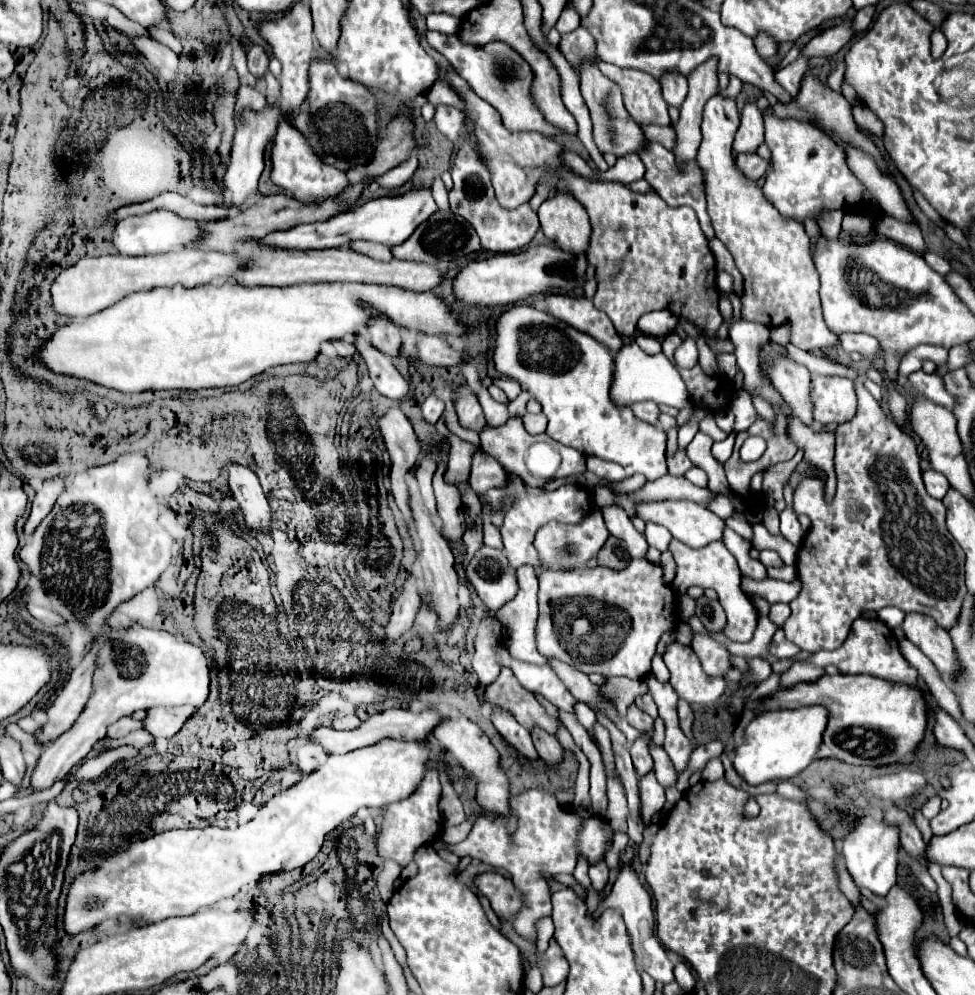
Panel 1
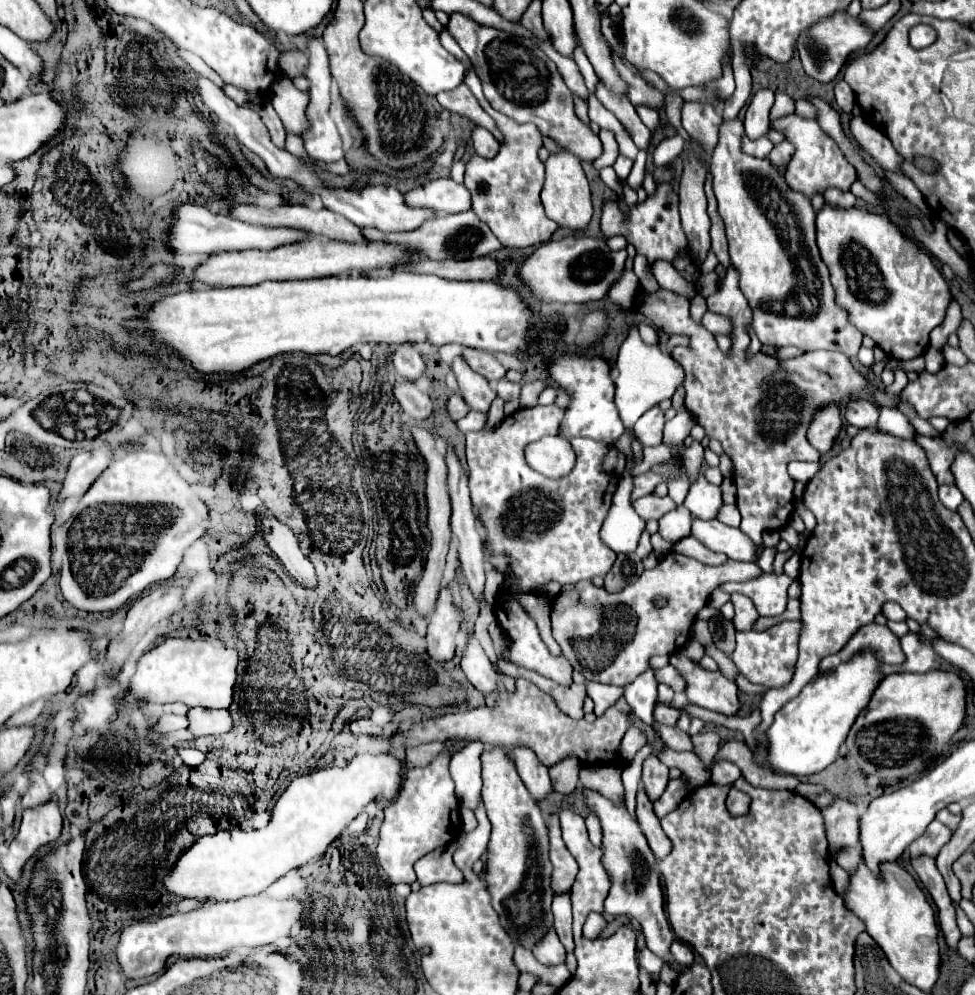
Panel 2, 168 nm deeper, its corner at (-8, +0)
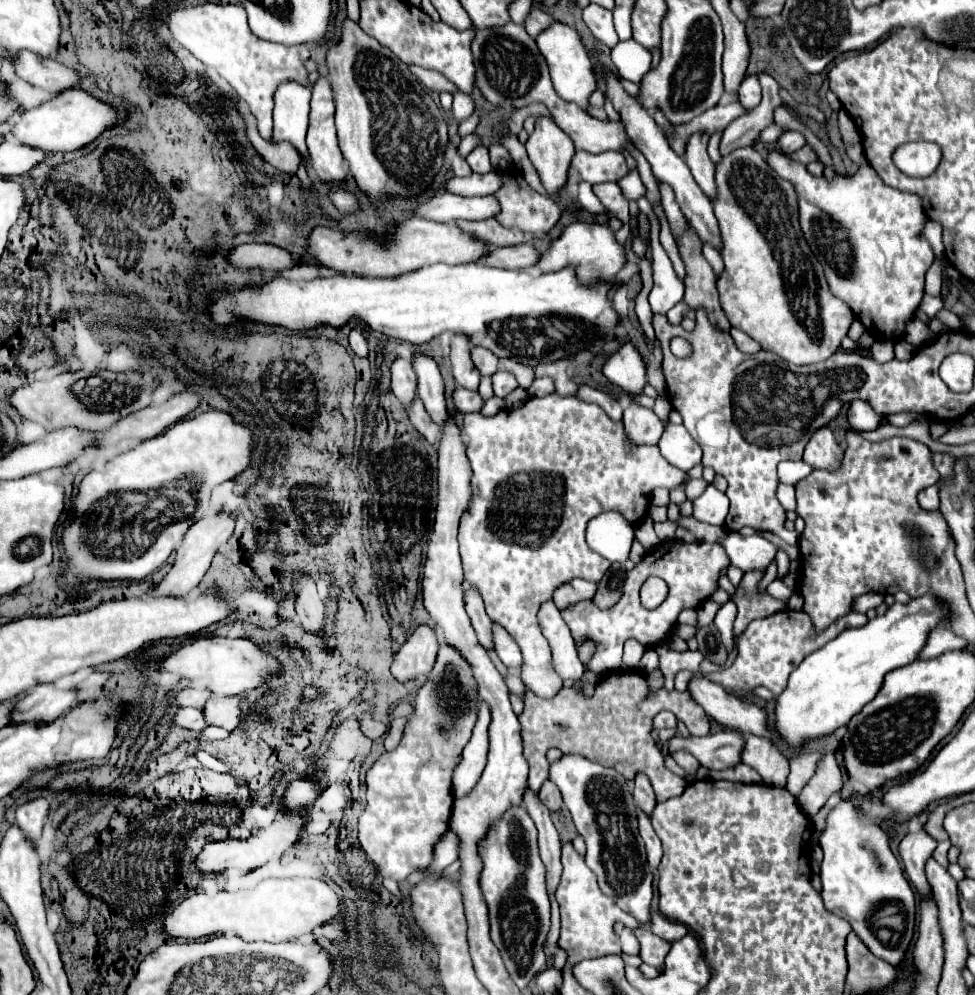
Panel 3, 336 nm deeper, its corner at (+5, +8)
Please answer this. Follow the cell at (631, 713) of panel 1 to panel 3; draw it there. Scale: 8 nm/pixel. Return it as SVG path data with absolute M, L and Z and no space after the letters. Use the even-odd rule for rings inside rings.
M722 730L718 734L708 734L702 738L680 738L674 736L670 740L670 752L676 750L688 750L702 766L710 770L726 770L742 762L742 750L744 750L744 736L734 730Z

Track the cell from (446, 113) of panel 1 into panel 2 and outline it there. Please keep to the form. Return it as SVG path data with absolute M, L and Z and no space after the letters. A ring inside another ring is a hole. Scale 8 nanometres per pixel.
M473 126L473 130L471 130L471 140L473 140L473 148L475 148L475 152L477 154L481 154L481 156L487 156L489 158L489 154L493 154L493 150L497 150L497 140L495 140L495 136L489 132L489 130L485 130L483 126Z

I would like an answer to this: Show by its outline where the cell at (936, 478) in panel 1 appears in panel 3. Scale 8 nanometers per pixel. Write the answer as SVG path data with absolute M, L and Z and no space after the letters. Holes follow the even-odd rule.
M934 484L934 486L926 488L926 490L922 490L920 496L918 496L918 504L920 504L924 510L928 510L928 512L938 510L938 504L940 504L940 498L938 498L938 486Z

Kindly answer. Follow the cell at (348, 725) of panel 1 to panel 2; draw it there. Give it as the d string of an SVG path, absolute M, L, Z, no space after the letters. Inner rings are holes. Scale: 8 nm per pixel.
M369 718L362 719L362 720L353 720L349 723L349 728L352 733L355 735L358 734L365 734L365 735L372 735L372 725L370 723L372 720Z

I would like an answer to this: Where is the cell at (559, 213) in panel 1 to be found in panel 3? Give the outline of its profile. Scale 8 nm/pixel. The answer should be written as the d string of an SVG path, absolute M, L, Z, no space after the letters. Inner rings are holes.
M538 116L534 132L528 136L524 146L548 194L558 194L558 190L566 184L568 166L576 152L572 140L552 118Z

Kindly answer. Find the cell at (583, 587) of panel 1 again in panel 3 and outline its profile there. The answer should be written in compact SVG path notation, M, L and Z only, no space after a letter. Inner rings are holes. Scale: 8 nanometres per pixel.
M680 540L660 542L658 546L654 546L652 550L646 552L646 556L642 558L642 562L636 568L628 572L628 574L632 574L632 577L624 581L622 598L612 610L598 610L598 606L592 600L586 600L586 602L578 602L576 606L564 610L562 618L570 626L576 642L582 642L588 638L596 642L598 650L596 650L594 658L590 660L588 668L596 674L608 674L612 670L618 670L618 666L622 664L622 646L628 638L634 638L646 646L660 644L668 636L668 632L672 630L672 626L678 620L678 614L684 608L698 608L704 600L708 600L712 596L712 588L716 588L718 576L728 564L730 564L728 554L724 552L724 548L720 544L718 546L706 544L706 542L686 544ZM648 576L662 578L670 588L668 598L653 610L644 608L640 604L640 596L638 596L640 584L644 584L644 580Z

